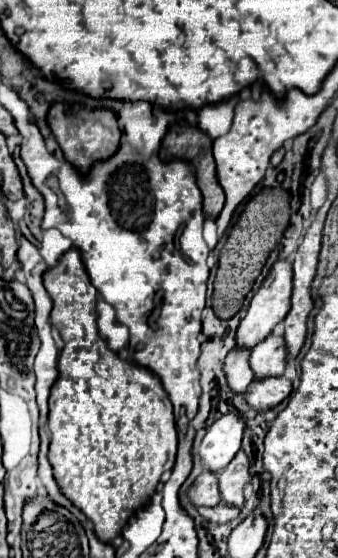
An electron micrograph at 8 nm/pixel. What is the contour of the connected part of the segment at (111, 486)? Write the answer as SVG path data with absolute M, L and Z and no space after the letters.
M69 248L59 258L57 266L47 268L43 286L53 300L51 322L57 326L65 344L57 362L59 376L51 386L49 396L49 462L61 486L61 492L77 508L81 508L89 520L93 520L95 534L103 542L111 542L123 530L131 514L141 508L155 492L163 470L171 470L175 464L177 430L173 406L155 372L131 360L121 360L119 354L113 352L99 336L95 310L97 290L89 280L79 250Z

